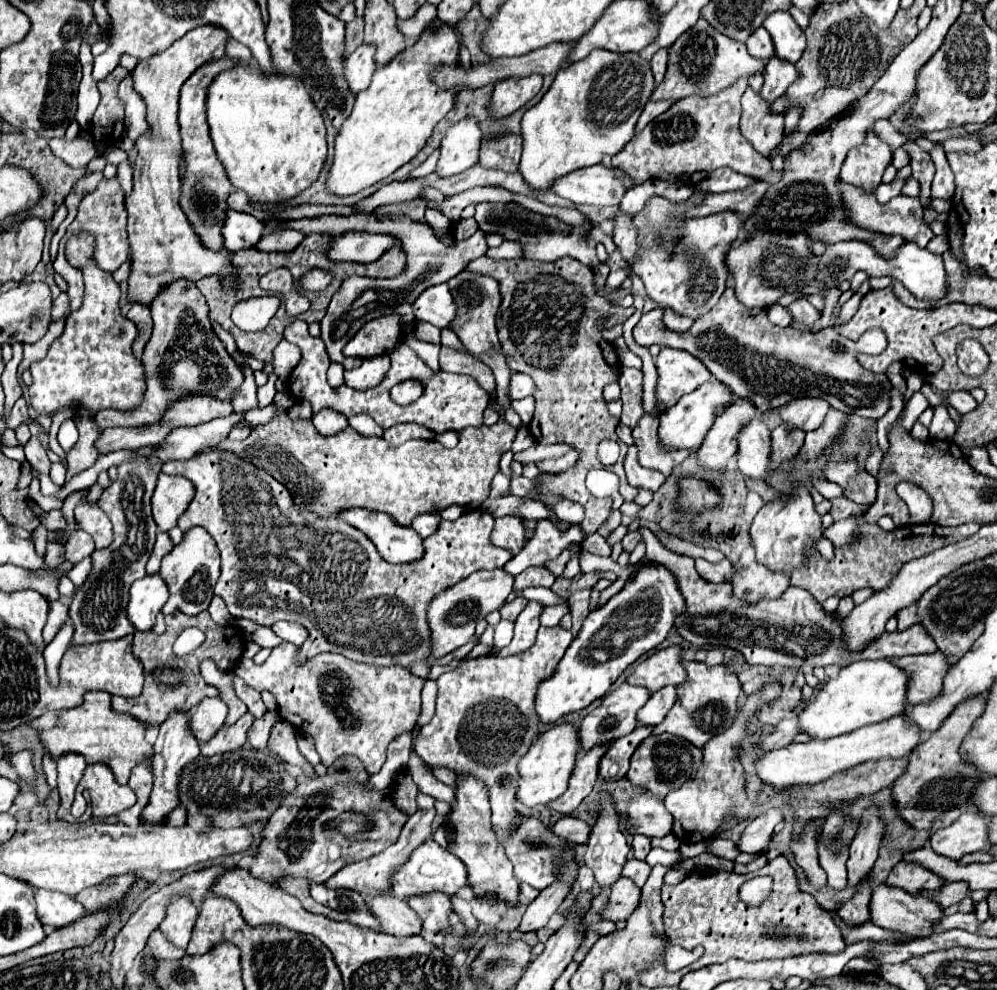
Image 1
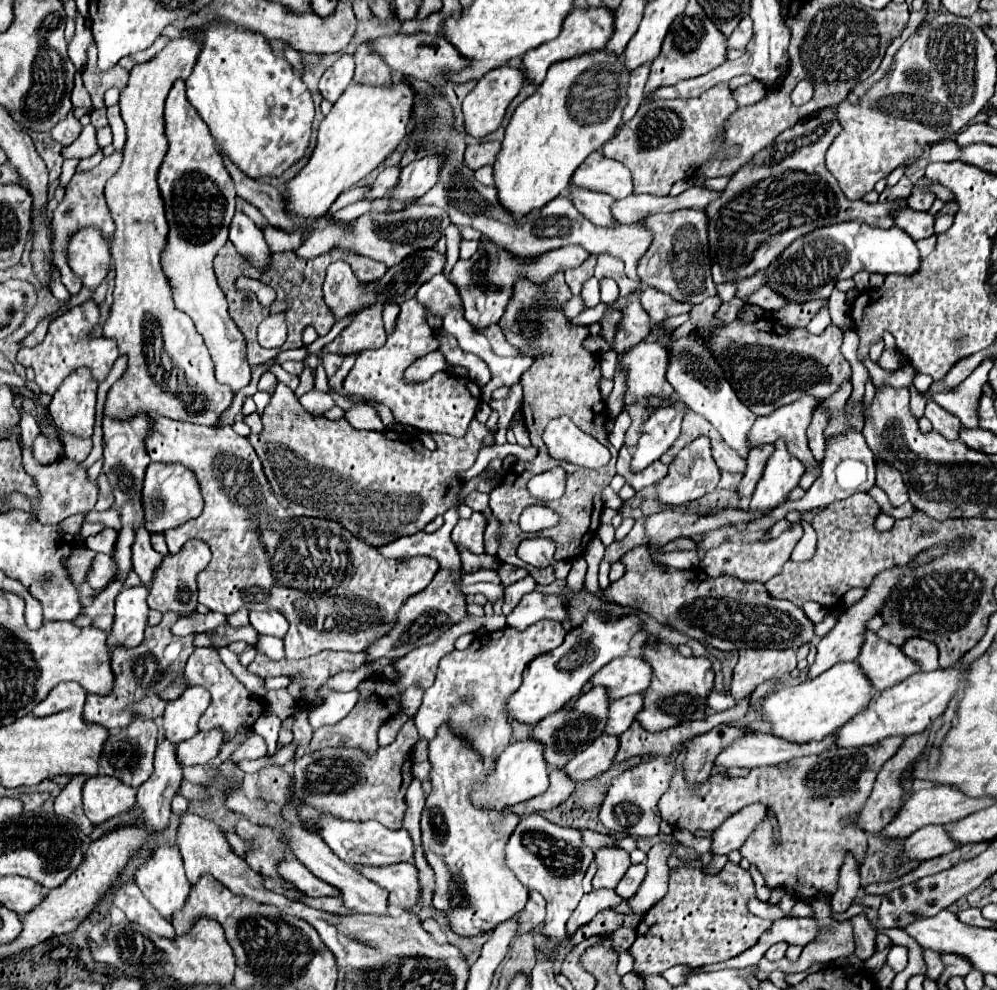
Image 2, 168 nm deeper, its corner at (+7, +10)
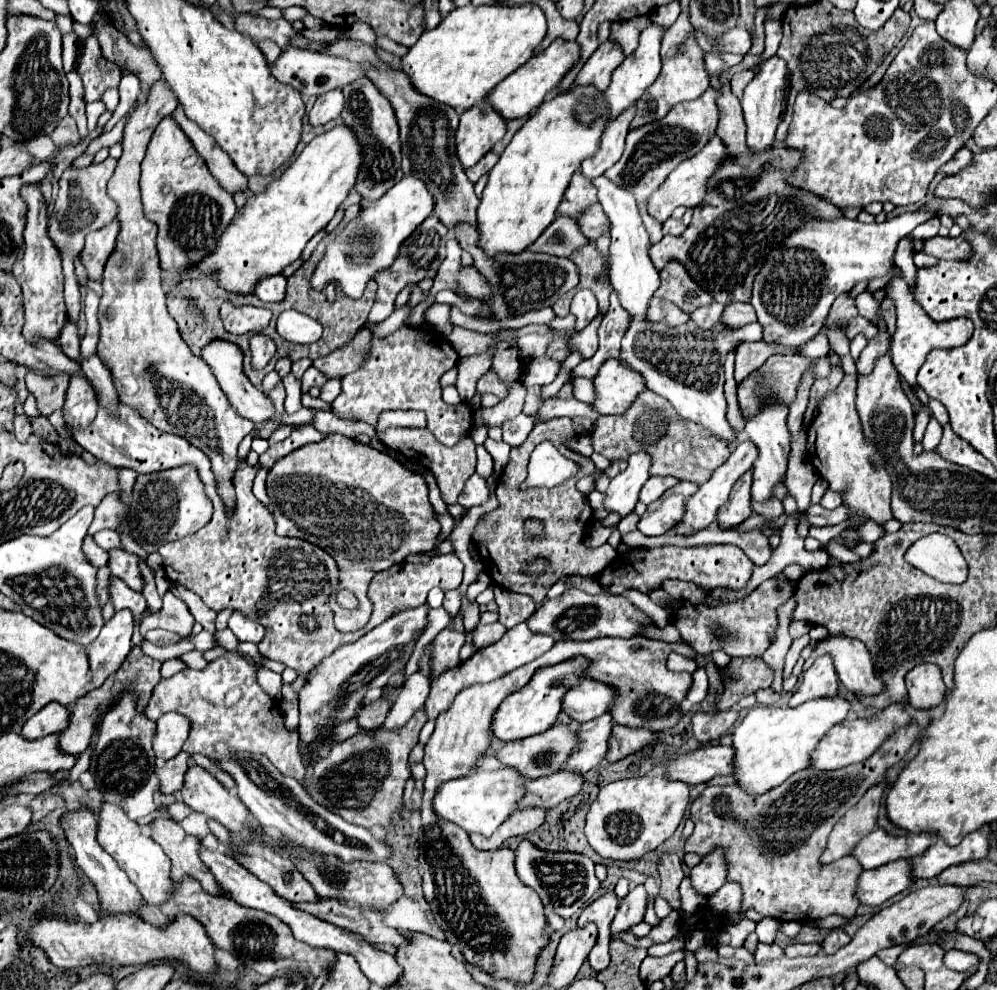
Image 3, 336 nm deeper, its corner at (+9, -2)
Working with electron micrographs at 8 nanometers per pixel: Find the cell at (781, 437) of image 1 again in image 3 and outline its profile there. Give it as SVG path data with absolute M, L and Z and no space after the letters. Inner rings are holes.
M746 471L736 481L736 485L732 487L730 499L718 511L718 517L716 517L718 529L722 529L722 531L734 529L752 515L752 509L750 509L750 485L752 485L752 471Z

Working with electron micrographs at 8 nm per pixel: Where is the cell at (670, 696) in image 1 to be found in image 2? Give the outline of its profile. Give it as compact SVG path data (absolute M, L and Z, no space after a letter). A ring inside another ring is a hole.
M634 693L628 697L616 699L610 705L610 723L606 725L606 733L622 735L632 725L632 721L642 711L642 707L644 707L644 695L642 693Z

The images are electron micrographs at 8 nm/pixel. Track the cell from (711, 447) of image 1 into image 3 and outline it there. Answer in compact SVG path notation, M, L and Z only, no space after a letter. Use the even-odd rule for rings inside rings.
M680 481L676 487L668 489L660 499L648 505L646 513L638 521L638 531L646 537L664 535L670 527L676 525L676 519L684 513L684 499L696 491L696 483Z

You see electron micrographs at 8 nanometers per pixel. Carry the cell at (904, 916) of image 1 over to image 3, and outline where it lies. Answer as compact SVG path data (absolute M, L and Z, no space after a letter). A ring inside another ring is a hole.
M946 951L944 955L944 963L948 967L952 967L954 971L966 971L972 965L980 965L980 959L974 953L964 953L964 951Z

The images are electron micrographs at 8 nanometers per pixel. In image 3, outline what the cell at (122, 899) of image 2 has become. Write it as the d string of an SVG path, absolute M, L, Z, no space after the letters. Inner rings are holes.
M78 809L74 813L70 813L70 817L64 821L64 831L66 831L66 839L70 841L74 855L76 855L76 863L78 867L84 871L84 875L96 885L98 895L100 895L100 907L102 911L108 913L134 913L134 909L138 909L142 905L140 899L140 891L136 891L134 883L128 879L128 875L118 867L118 863L100 847L98 839L96 839L96 817L88 811L88 809Z

